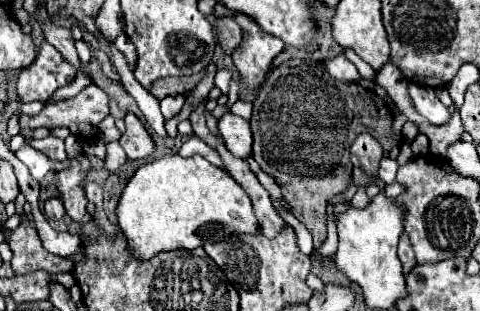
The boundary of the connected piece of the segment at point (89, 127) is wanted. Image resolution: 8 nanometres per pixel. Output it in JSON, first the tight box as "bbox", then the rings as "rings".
{"bbox":[21,85,109,139],"rings":[[[89,85],[87,89],[83,89],[77,97],[71,99],[63,99],[59,103],[47,105],[43,107],[43,111],[35,117],[27,117],[21,115],[21,135],[25,139],[31,139],[31,129],[35,127],[47,127],[47,129],[55,129],[55,127],[67,127],[71,131],[71,135],[85,135],[87,139],[95,137],[99,131],[99,123],[109,115],[109,97],[103,89],[99,89],[97,85]]]}

